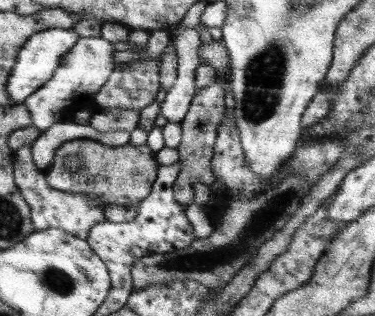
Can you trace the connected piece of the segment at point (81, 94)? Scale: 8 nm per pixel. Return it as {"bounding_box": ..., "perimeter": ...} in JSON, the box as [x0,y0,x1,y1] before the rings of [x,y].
{"bounding_box":[23,35,116,132],"perimeter":[[[100,35],[92,38],[80,37],[69,53],[61,58],[61,64],[53,72],[53,77],[25,99],[23,105],[29,111],[30,125],[45,132],[54,124],[64,121],[76,108],[91,108],[95,104],[97,92],[107,82],[116,65],[112,59],[113,51],[112,43]]]}

